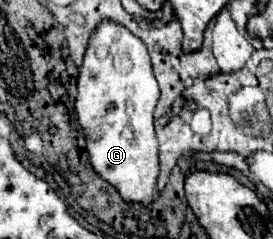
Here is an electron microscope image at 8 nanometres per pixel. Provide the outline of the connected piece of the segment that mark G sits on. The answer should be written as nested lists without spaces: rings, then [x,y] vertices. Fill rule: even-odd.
[[[104,21],[90,37],[84,63],[78,75],[76,117],[86,135],[86,149],[94,171],[106,179],[122,195],[126,203],[148,205],[156,199],[156,181],[160,173],[158,139],[154,131],[154,107],[160,99],[160,87],[152,71],[150,55],[142,39],[132,35],[126,27]]]

